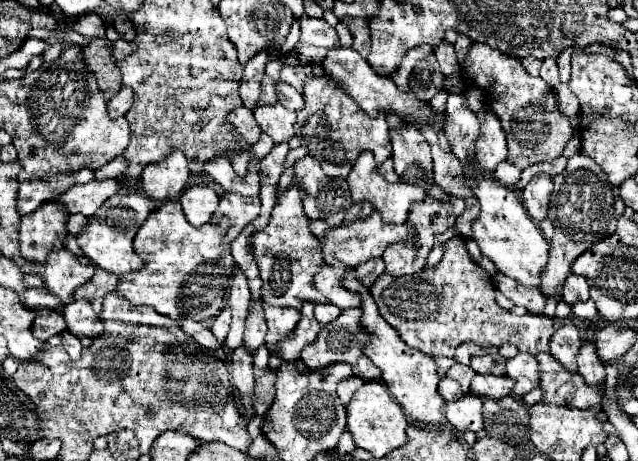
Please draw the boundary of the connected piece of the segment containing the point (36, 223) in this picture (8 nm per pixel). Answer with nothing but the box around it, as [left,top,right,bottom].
[19,201,69,263]

